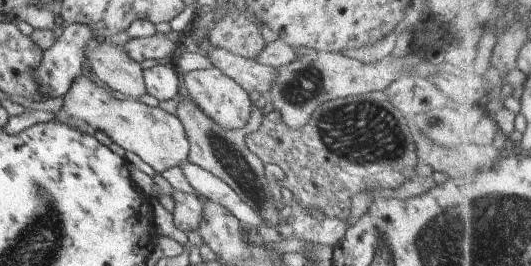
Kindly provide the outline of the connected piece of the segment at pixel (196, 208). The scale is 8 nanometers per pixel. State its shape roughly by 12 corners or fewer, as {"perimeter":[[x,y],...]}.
{"perimeter":[[171,191],[173,224],[196,232],[203,205],[194,194]]}

